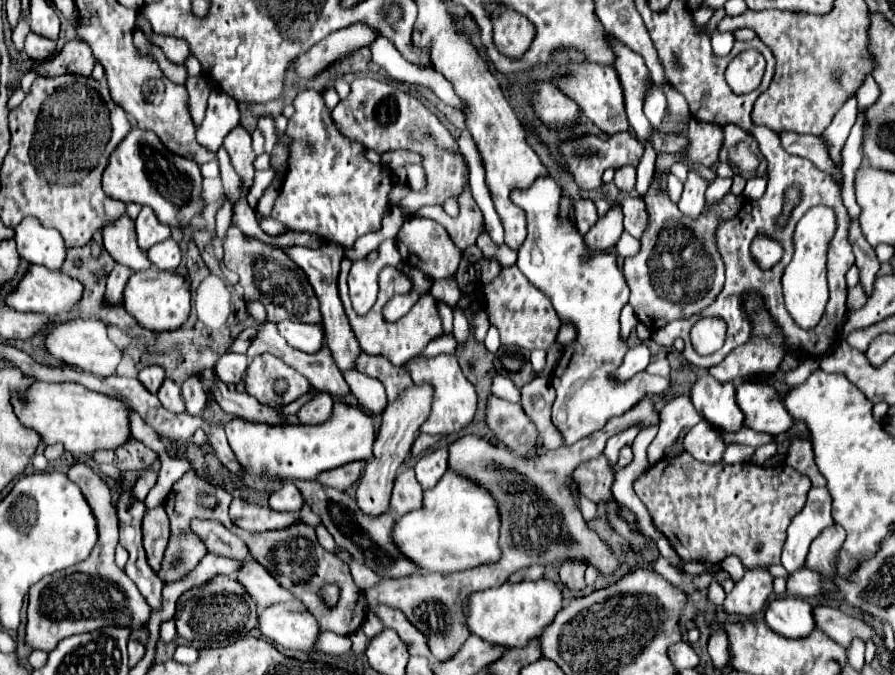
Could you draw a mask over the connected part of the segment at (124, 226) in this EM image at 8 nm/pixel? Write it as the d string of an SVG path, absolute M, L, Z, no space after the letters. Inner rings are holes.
M128 215L120 217L116 223L104 227L104 249L114 257L116 263L130 267L132 271L150 269L150 259L144 251L140 251L136 243L136 231L134 223Z

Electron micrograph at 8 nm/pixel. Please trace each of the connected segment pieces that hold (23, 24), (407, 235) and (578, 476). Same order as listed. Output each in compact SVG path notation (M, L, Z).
M21 13L18 24L12 32L12 41L15 44L18 52L21 53L24 50L24 41L26 35L30 32L28 15Z
M425 217L404 223L404 227L400 229L400 233L396 237L396 245L400 249L400 255L404 257L404 263L408 263L412 267L420 267L430 279L454 277L458 271L460 259L462 259L462 251L452 243L452 239L444 231L444 227Z
M606 455L582 463L574 473L574 481L578 483L580 493L598 505L609 500L616 501L612 495L614 467L610 467Z

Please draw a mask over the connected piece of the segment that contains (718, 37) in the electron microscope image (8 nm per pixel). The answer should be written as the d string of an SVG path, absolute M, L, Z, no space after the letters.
M718 29L712 33L712 49L714 49L714 53L716 55L728 55L730 53L730 49L732 49L732 45L734 45L734 33L732 31L728 31L728 33L720 33Z

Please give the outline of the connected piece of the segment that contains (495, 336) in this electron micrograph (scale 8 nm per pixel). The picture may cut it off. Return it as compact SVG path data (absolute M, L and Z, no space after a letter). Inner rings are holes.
M493 325L490 326L485 340L484 340L485 347L492 353L496 353L500 347L500 337L499 333Z

